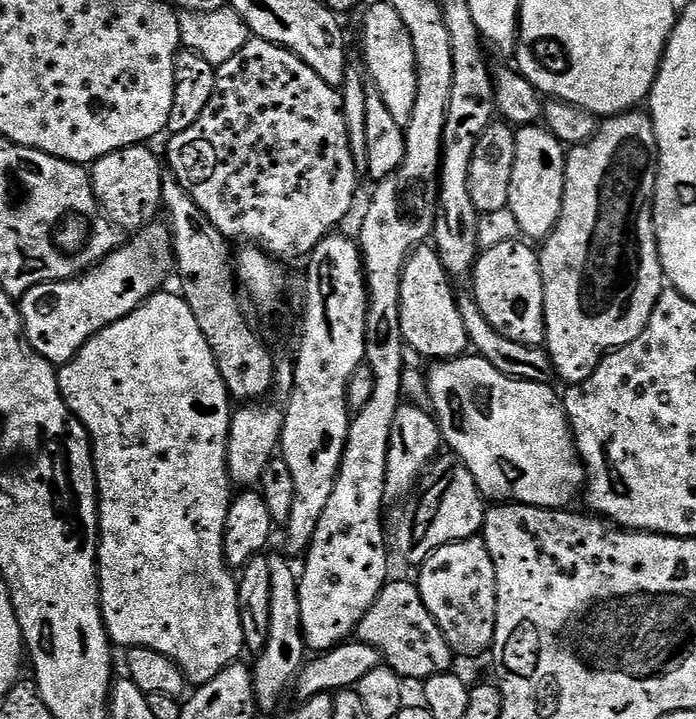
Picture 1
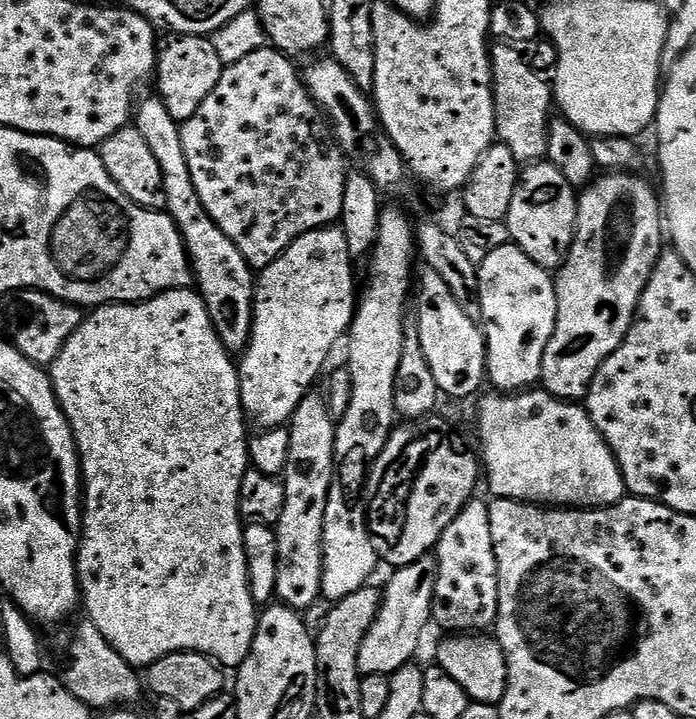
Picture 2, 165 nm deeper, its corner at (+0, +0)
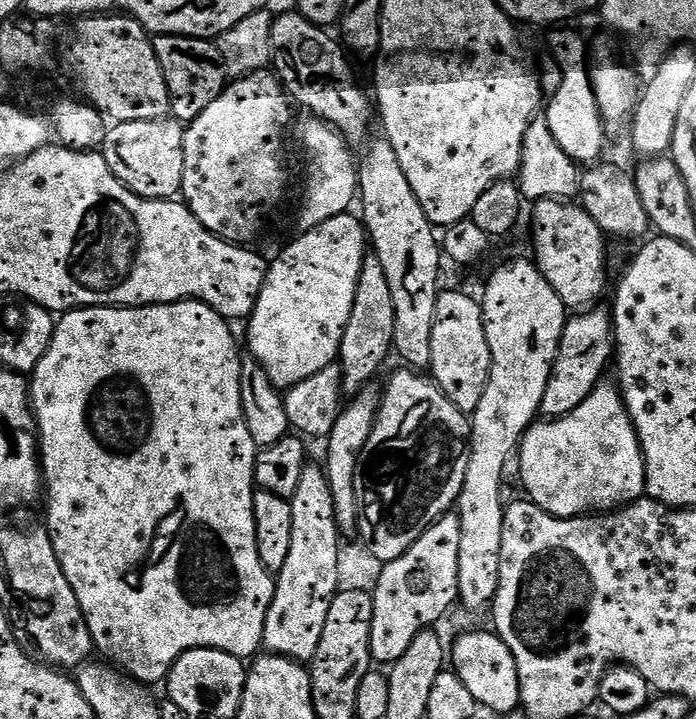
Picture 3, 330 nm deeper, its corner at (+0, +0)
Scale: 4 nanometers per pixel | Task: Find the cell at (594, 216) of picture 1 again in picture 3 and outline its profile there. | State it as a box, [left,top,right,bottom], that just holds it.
[541,310,614,418]

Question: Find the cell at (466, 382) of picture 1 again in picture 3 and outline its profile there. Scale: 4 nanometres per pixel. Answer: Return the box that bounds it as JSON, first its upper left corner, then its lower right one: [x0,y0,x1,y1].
[518,382,645,520]

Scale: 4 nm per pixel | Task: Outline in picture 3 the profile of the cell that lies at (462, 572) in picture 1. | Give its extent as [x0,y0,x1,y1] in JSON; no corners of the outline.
[454,259,566,612]

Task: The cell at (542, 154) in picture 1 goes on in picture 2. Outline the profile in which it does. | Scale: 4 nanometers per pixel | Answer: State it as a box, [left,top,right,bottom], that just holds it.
[506,162,577,270]

